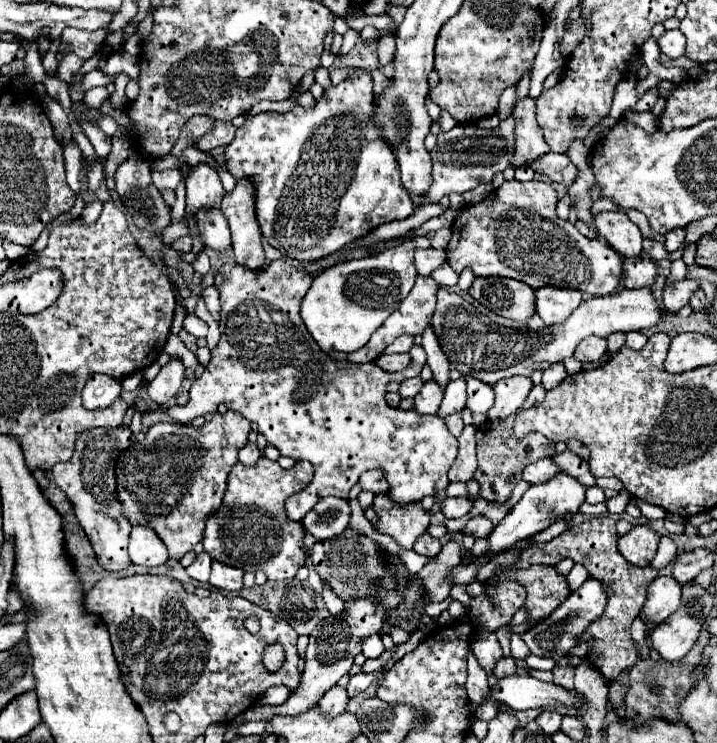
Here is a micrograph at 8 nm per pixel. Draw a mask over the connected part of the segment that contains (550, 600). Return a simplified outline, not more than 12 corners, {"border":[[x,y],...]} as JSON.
{"border":[[503,567],[527,589],[527,621],[547,617],[569,595],[555,567]]}

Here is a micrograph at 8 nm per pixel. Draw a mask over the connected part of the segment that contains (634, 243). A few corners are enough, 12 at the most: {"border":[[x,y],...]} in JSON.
{"border":[[623,211],[595,217],[597,233],[623,257],[641,255],[641,231]]}

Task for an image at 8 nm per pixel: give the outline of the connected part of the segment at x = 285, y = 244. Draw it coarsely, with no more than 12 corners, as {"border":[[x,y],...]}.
{"border":[[357,69],[225,147],[269,245],[317,261],[413,215]]}

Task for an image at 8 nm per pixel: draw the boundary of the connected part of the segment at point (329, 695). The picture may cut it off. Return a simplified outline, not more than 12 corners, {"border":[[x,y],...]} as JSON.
{"border":[[333,687],[321,697],[317,709],[337,717],[349,701],[343,687]]}

